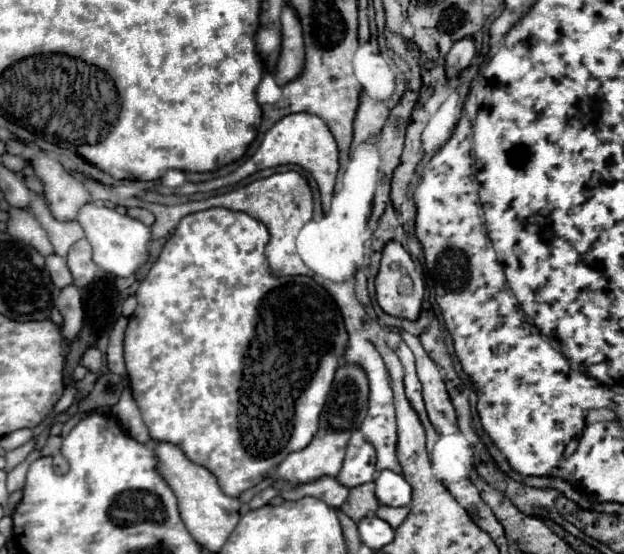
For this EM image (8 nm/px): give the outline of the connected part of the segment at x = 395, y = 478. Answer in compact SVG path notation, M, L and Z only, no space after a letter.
M381 471L375 479L375 497L387 507L405 507L411 501L411 485L393 471Z

